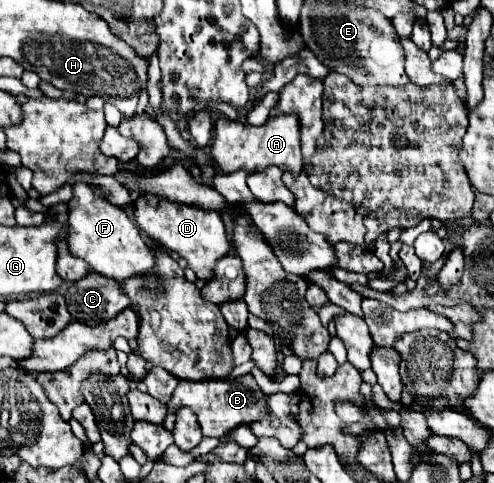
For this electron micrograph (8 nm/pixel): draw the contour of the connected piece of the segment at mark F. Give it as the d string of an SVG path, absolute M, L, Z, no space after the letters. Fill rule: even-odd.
M84 182L74 186L74 196L68 206L68 248L74 256L86 260L94 272L116 282L126 282L132 276L144 276L154 266L152 248L120 206L96 196Z

